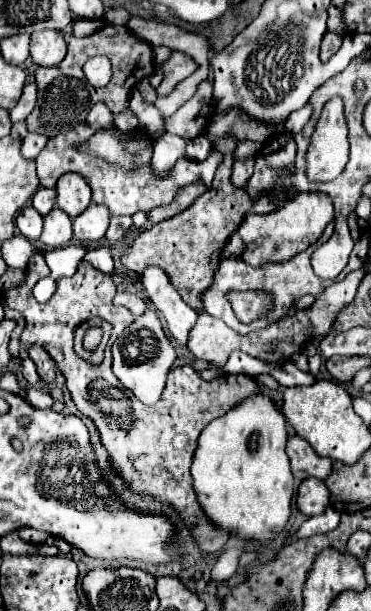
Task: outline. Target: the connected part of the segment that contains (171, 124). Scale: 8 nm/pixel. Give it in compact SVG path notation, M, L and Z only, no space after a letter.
M203 81L197 87L197 93L177 109L175 115L165 119L165 131L181 135L185 141L195 139L197 131L207 129L207 121L213 115L213 83Z

